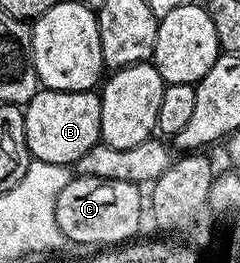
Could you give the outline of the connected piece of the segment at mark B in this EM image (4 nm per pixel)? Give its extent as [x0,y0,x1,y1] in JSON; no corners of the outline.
[23,90,102,165]

